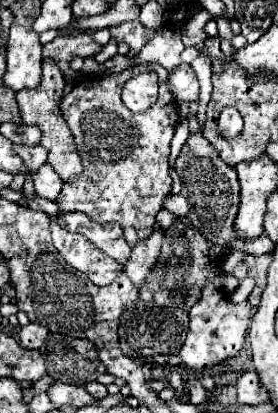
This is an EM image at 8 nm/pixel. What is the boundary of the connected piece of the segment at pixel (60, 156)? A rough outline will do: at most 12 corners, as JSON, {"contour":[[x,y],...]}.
{"contour":[[44,59],[42,81],[16,93],[22,121],[42,129],[48,163],[68,181],[82,173],[60,113],[64,77]]}

